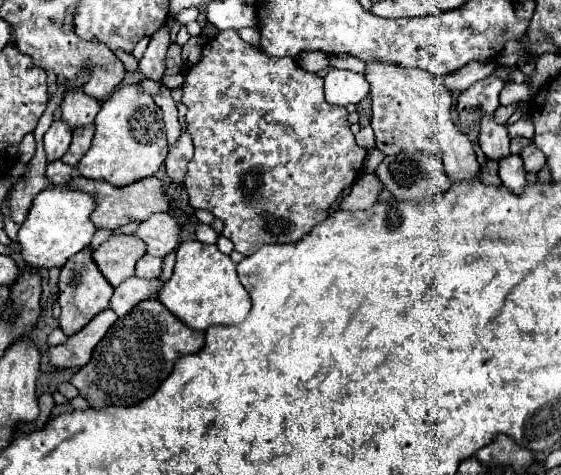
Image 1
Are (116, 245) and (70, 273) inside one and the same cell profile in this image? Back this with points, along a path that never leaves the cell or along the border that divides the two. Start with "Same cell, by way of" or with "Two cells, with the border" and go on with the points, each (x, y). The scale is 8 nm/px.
Two cells, with the border (92, 251), (92, 257), (95, 264), (99, 267), (100, 275), (103, 275), (105, 280), (112, 284), (114, 289)

